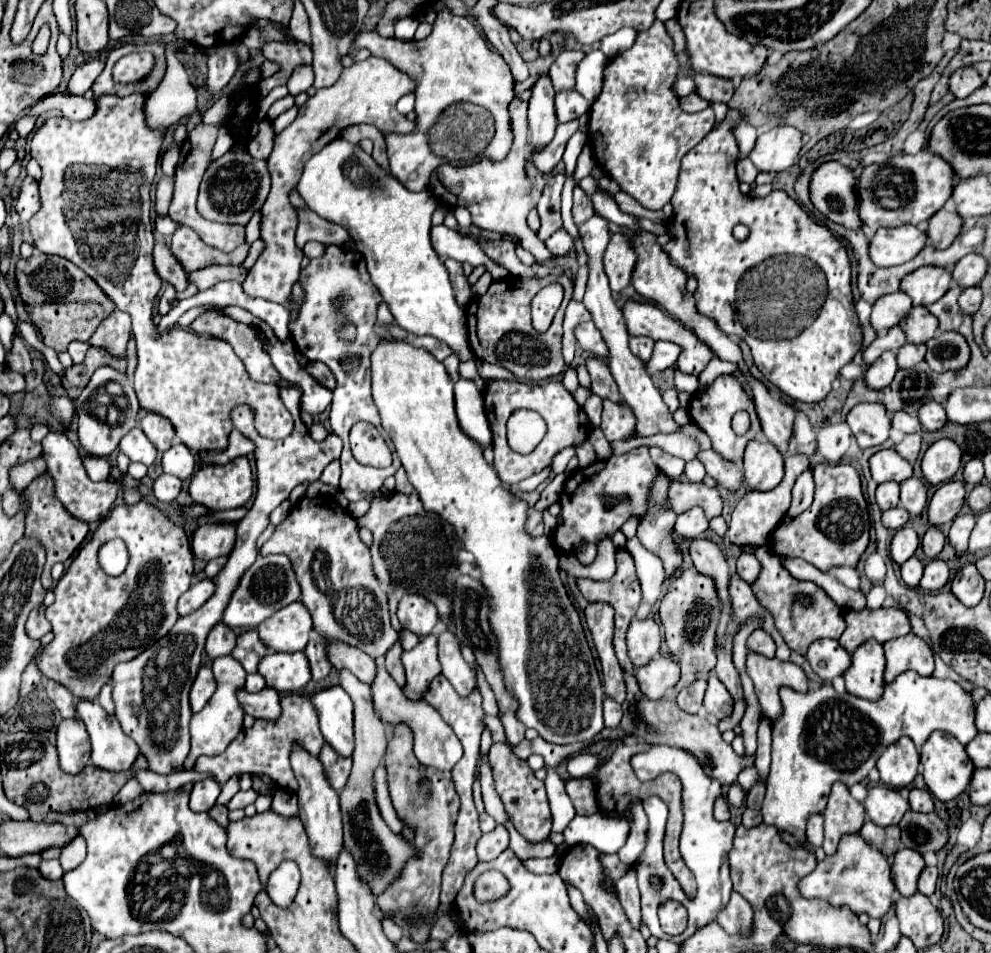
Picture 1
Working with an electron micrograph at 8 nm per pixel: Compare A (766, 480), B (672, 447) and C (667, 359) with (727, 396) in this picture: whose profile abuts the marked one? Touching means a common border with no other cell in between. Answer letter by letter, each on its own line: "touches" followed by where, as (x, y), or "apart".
A: touches (744, 449)
B: touches (703, 430)
C: apart

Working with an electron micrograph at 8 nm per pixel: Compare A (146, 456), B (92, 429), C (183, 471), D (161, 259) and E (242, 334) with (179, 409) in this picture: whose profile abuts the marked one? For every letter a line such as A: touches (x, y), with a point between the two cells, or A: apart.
A: apart
B: touches (135, 394)
C: touches (185, 445)
D: touches (152, 262)
E: touches (235, 354)

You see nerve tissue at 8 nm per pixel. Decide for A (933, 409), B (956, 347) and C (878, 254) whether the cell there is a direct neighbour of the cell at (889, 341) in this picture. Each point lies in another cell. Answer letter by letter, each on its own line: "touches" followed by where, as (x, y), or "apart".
A: apart
B: apart
C: apart

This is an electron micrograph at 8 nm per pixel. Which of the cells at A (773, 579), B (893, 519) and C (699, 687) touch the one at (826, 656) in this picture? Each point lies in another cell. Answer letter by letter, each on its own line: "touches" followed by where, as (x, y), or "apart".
A: touches (820, 638)
B: apart
C: apart

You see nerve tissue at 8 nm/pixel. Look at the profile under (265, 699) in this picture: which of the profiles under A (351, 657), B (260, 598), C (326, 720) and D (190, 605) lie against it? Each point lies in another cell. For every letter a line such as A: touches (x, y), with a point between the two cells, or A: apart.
A: apart
B: apart
C: apart
D: apart

